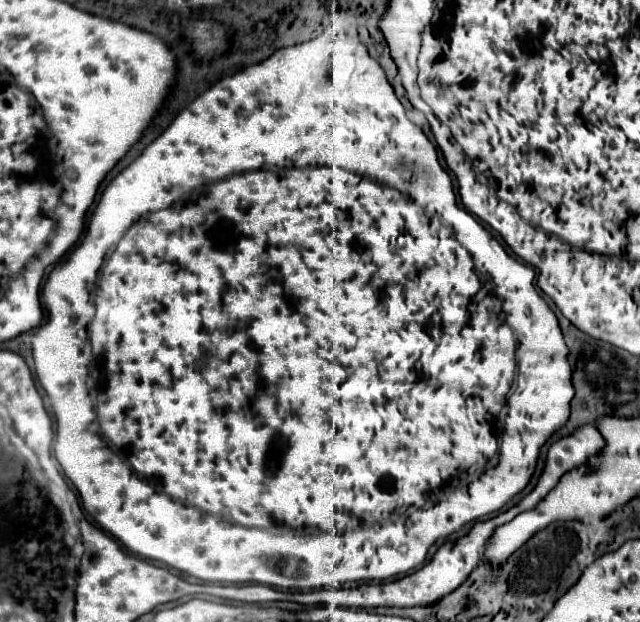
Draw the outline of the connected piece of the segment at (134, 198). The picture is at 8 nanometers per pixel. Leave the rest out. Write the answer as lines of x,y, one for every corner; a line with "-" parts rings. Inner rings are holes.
321,34
321,36
317,36
317,38
313,38
313,40
309,40
309,42
301,42
301,44
295,44
295,46
287,46
287,48
281,48
281,50
277,50
277,52
273,52
273,54
271,54
271,56
269,56
269,58
267,58
267,60
263,60
263,62
259,62
259,64
253,64
253,66
247,66
247,68
243,68
243,70
241,70
241,72
237,72
237,74
233,74
233,76
225,76
225,78
221,78
221,80
219,80
219,82
217,82
217,84
213,84
213,86
211,86
211,88
209,88
209,90
207,90
207,92
203,92
203,94
201,94
201,96
197,96
197,98
195,98
195,100
193,100
193,102
191,102
191,104
189,104
189,106
187,106
187,108
185,108
185,110
181,110
181,112
179,112
179,116
177,116
177,118
175,118
175,120
173,120
173,122
171,122
171,126
169,126
169,128
167,128
167,130
165,130
165,132
163,132
163,134
161,134
161,136
159,136
159,138
157,138
157,140
155,140
155,142
151,142
151,144
149,144
149,146
147,146
147,148
145,148
145,150
143,150
143,154
141,154
141,156
139,156
139,158
137,158
137,160
135,160
135,162
131,162
131,164
129,164
129,166
127,166
127,168
125,168
125,170
123,170
123,172
119,172
119,174
117,174
117,176
115,176
115,178
113,178
113,180
111,180
111,184
109,184
109,186
107,186
107,188
105,188
105,192
103,192
103,194
101,194
101,200
99,200
99,204
97,204
97,208
95,208
95,212
93,212
93,216
91,216
91,220
89,220
89,226
87,226
87,232
85,232
85,238
83,238
83,242
81,242
81,244
79,244
79,246
77,246
77,248
75,248
75,250
73,250
73,252
71,252
71,254
69,254
69,258
67,258
67,260
65,260
65,262
63,262
63,264
59,264
59,266
55,266
55,270
53,270
53,272
51,272
51,274
49,274
49,278
47,278
47,280
46,280
46,282
45,282
45,284
44,284
44,286
43,286
43,302
45,302
45,308
47,308
47,318
45,318
45,322
43,322
43,324
41,324
41,326
39,326
39,328
37,328
37,332
35,332
35,336
33,336
33,358
35,358
35,372
37,372
37,378
39,378
39,382
41,382
41,386
43,386
43,390
45,390
45,394
47,394
47,396
49,396
49,398
51,398
51,404
53,404
53,412
55,412
55,418
57,418
57,442
55,442
55,456
57,456
57,462
59,462
59,464
61,464
61,468
63,468
63,472
65,472
65,476
67,476
67,478
69,478
69,480
71,480
71,482
73,482
73,486
75,486
75,489
76,489
76,491
77,491
77,492
79,492
79,496
80,496
80,500
81,500
81,503
82,503
82,506
85,506
85,510
87,510
87,512
89,512
89,516
91,516
91,518
93,518
93,520
95,520
95,522
97,522
97,524
101,524
101,528
103,528
103,530
107,530
107,532
109,532
109,534
113,534
113,536
115,536
115,538
117,538
117,540
119,540
119,542
121,542
121,544
123,544
123,546
125,546
125,548
127,548
127,550
129,550
129,552
131,552
131,554
139,554
139,556
141,556
141,536
143,536
143,556
141,556
141,558
149,558
149,560
157,560
157,562
163,562
163,564
167,564
167,566
171,566
171,568
175,568
175,570
179,570
179,572
187,572
187,574
191,574
191,576
195,576
195,578
199,578
199,580
203,580
203,582
223,582
223,584
243,584
243,582
257,582
257,584
267,584
267,586
275,586
275,588
283,588
283,590
321,590
321,588
341,588
341,586
343,586
343,584
351,584
351,582
373,582
373,580
377,580
377,581
379,581
379,582
383,582
383,581
388,581
388,580
391,580
391,578
393,578
393,576
397,576
397,574
407,574
407,572
411,572
411,570
415,570
415,568
417,568
417,566
421,566
421,564
423,564
423,562
425,562
425,558
427,558
427,552
429,552
429,548
431,548
431,546
433,546
433,544
435,544
435,542
437,542
437,540
441,540
441,538
447,538
447,536
449,536
449,534
453,534
453,532
457,532
457,530
461,530
461,528
463,528
463,526
465,526
465,524
469,524
469,522
473,522
473,520
479,520
479,518
483,518
483,516
487,516
487,514
491,514
491,512
497,512
497,510
501,510
501,508
503,508
503,506
505,506
505,504
507,504
507,502
509,502
509,500
511,500
511,498
513,498
513,496
515,496
515,494
519,494
519,492
523,492
523,490
525,490
525,486
527,486
527,484
529,484
529,480
531,480
531,476
533,476
533,472
535,472
535,468
537,468
537,460
539,460
539,450
541,450
541,446
543,446
543,444
545,444
545,442
547,442
547,440
549,440
549,438
551,438
551,436
553,436
553,432
557,432
557,430
559,430
559,428
561,428
561,426
565,426
565,422
567,422
567,418
569,418
569,414
571,414
571,398
573,398
573,394
575,394
575,388
573,388
573,382
571,382
571,364
569,364
569,362
567,362
567,344
565,344
565,342
563,342
563,334
561,334
561,328
559,328
559,322
557,322
557,316
555,316
555,314
553,314
553,310
551,310
551,308
549,308
549,304
547,304
547,302
545,302
545,300
543,300
543,298
541,298
541,296
539,296
539,294
537,294
537,290
535,290
535,288
533,288
533,268
529,268
529,266
525,266
525,264
523,264
523,262
521,262
521,264
519,264
519,262
517,262
517,260
515,260
515,258
511,258
511,256
509,256
509,254
507,254
507,252
505,252
505,248
503,248
503,246
501,246
501,244
499,244
499,242
497,242
497,240
495,240
495,238
493,238
493,235
492,235
492,234
491,234
491,232
490,232
490,231
488,231
488,230
485,230
485,228
483,228
483,226
481,226
481,223
480,223
480,222
479,222
479,221
478,221
478,220
475,220
475,218
474,218
474,217
473,217
473,215
472,215
472,214
470,214
470,213
469,213
469,212
468,212
468,211
466,211
466,210
465,210
465,209
464,209
464,208
461,208
461,207
459,207
459,206
457,206
457,200
455,200
455,192
453,192
453,184
451,184
451,176
449,176
449,174
447,174
447,172
445,172
445,170
443,170
443,168
441,168
441,164
439,164
439,160
437,160
437,150
435,150
435,146
433,146
433,144
431,144
431,142
429,142
429,138
427,138
427,136
425,136
425,134
423,134
423,130
421,130
421,128
419,128
419,126
415,126
415,124
413,124
413,122
411,122
411,120
409,120
409,118
407,118
407,116
405,116
405,108
403,108
403,104
401,104
401,102
399,102
399,100
397,100
397,96
395,96
395,92
393,92
393,88
391,88
391,84
389,84
389,80
387,80
387,76
385,76
385,72
383,72
383,68
381,68
381,66
379,66
379,64
377,64
377,62
375,62
375,60
373,60
373,58
371,58
371,56
369,56
369,54
367,54
367,50
365,50
365,46
363,46
363,44
361,44
361,42
359,42
359,40
357,40
357,38
351,38
351,36
345,36
345,34
339,34
339,36
335,36
335,38
333,38
333,40
329,40
329,42
327,42
327,44
325,44
325,38
323,38
323,34
-
187,192
191,192
191,194
189,194
189,198
187,198
187,202
185,202
185,200
179,200
179,198
181,198
181,196
183,196
183,194
187,194
-
95,278
97,278
97,292
95,292
95,299
90,299
90,296
89,296
89,292
91,292
91,288
93,288
93,284
95,284
-
495,298
497,298
497,300
499,300
499,302
501,302
501,312
497,312
497,310
495,310
495,306
499,306
499,302
495,302
-
99,360
101,360
101,364
103,364
103,372
105,372
105,380
107,380
107,382
105,382
105,386
103,386
103,398
97,398
97,400
95,400
95,402
97,402
97,416
95,416
95,410
93,410
93,404
91,404
91,400
89,400
89,388
87,388
87,374
89,374
89,368
87,368
87,366
89,366
89,362
91,362
91,361
99,361
-
517,370
519,370
519,372
521,372
521,388
515,388
515,392
513,392
513,394
511,394
511,416
507,416
507,418
505,418
505,422
501,422
501,420
499,420
499,418
497,418
497,416
499,416
499,410
501,410
501,407
503,407
503,406
504,406
504,404
505,404
505,402
506,402
506,398
507,398
507,394
509,394
509,390
511,390
511,386
513,386
513,380
515,380
515,374
517,374
-
99,430
101,430
101,434
103,434
103,436
105,436
105,438
107,438
107,440
109,440
109,444
111,444
111,446
115,446
115,448
117,448
117,453
116,453
116,452
111,452
111,450
109,450
109,446
107,446
107,442
105,442
105,440
103,440
103,438
101,438
101,434
99,434
-
274,523
275,523
275,524
282,524
282,525
286,525
286,526
289,526
289,528
285,528
285,530
279,530
279,532
277,532
277,534
273,534
273,532
269,532
269,530
265,530
265,529
267,529
267,528
269,528
269,527
270,527
270,526
271,526
271,525
272,525
272,524
274,524

